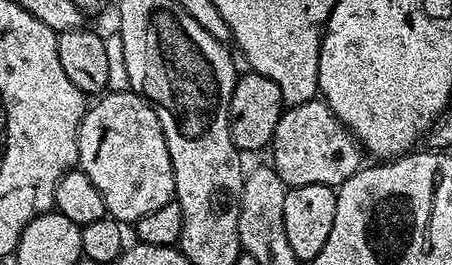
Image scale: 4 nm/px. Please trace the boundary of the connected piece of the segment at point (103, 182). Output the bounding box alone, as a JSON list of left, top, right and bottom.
[77,90,175,226]

